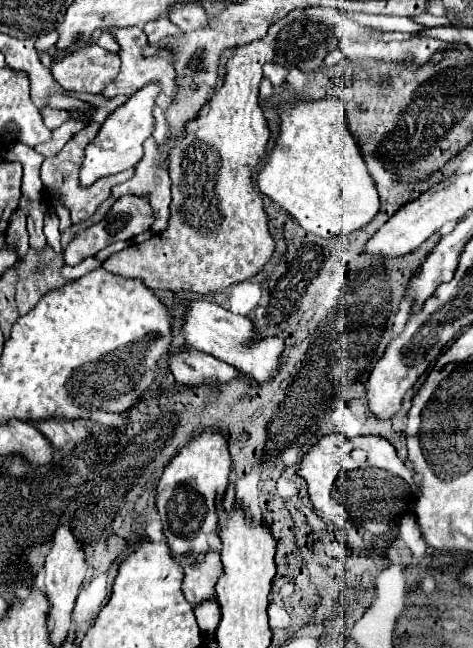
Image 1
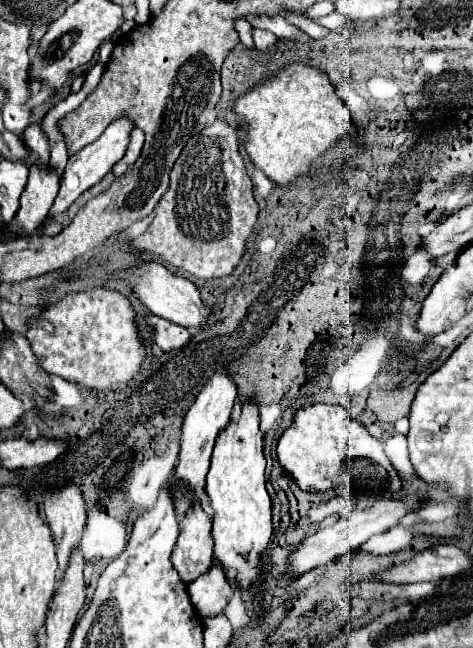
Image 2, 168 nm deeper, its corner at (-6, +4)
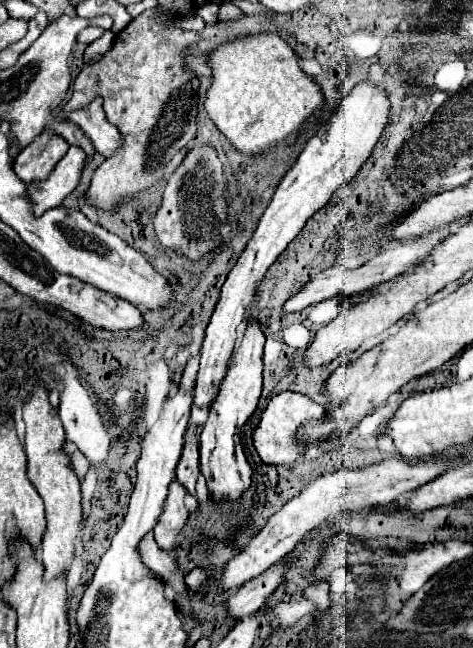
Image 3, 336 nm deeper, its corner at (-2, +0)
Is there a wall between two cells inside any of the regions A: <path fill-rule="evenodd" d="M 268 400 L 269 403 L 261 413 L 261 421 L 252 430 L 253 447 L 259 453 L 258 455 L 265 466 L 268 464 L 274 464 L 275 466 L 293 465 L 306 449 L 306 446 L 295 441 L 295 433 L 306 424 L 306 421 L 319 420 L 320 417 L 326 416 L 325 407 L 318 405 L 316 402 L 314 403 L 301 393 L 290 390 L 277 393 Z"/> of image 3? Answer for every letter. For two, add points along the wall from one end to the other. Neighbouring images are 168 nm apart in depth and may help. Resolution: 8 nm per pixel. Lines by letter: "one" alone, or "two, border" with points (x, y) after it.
A: one

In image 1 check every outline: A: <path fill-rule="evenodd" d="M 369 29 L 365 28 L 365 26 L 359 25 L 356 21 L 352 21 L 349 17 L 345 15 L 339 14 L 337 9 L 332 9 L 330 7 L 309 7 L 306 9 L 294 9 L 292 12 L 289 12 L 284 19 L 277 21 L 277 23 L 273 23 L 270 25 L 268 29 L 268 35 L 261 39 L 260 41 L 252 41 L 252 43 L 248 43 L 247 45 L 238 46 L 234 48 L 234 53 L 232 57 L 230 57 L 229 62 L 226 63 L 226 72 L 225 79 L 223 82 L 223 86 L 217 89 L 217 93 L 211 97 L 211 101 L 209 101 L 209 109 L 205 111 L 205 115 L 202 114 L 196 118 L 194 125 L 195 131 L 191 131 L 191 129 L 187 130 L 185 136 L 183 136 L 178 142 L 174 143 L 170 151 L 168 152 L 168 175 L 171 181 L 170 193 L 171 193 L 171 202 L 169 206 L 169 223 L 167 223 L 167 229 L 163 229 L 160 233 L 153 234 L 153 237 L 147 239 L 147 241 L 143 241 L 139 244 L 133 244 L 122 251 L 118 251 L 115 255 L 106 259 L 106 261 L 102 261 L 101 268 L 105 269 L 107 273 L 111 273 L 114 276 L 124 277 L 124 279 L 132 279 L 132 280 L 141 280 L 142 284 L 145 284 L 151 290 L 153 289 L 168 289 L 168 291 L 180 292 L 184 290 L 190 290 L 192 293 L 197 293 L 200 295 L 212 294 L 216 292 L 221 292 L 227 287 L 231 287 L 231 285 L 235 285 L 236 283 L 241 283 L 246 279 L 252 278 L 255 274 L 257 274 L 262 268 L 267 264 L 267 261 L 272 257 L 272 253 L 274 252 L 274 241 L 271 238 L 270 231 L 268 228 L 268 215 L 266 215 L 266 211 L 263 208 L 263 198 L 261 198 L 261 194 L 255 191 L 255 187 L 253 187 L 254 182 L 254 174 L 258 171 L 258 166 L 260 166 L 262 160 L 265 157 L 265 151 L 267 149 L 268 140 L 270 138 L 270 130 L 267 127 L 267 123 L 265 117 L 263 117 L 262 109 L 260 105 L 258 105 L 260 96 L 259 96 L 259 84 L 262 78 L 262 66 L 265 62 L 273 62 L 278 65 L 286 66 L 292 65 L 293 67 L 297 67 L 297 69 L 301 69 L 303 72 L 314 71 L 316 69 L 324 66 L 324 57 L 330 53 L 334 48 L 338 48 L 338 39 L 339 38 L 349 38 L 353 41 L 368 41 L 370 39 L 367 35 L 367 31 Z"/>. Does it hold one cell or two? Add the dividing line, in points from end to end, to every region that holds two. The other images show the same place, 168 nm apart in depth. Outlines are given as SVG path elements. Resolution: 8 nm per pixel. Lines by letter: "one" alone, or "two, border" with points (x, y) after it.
A: one

